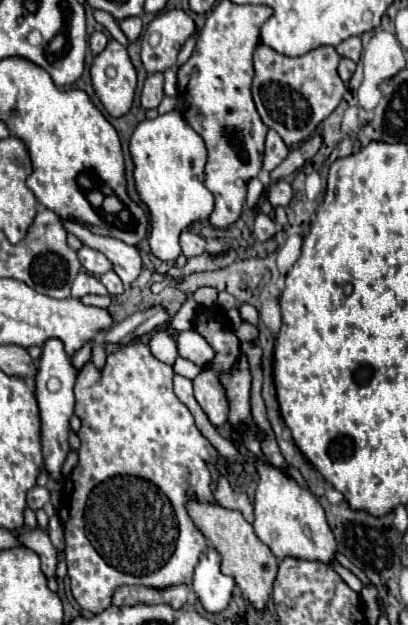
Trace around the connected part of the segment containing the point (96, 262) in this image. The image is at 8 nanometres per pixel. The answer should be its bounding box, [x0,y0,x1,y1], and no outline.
[77,245,111,275]

